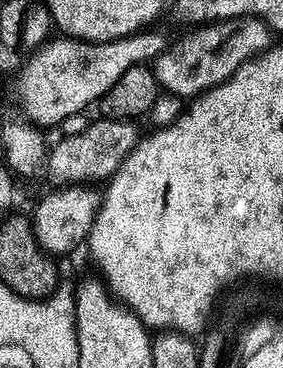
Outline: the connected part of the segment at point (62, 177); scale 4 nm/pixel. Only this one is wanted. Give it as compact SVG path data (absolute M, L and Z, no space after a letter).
M94 118L83 133L63 135L62 141L47 151L47 171L61 185L89 185L95 179L108 180L123 165L139 138L137 123L128 119Z

